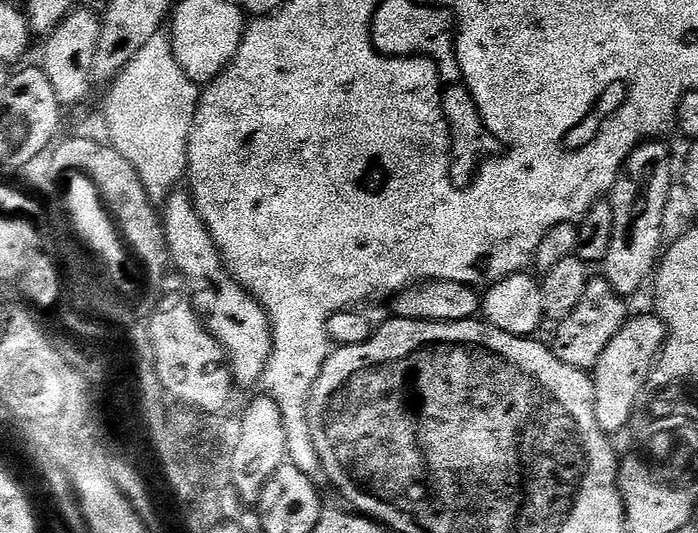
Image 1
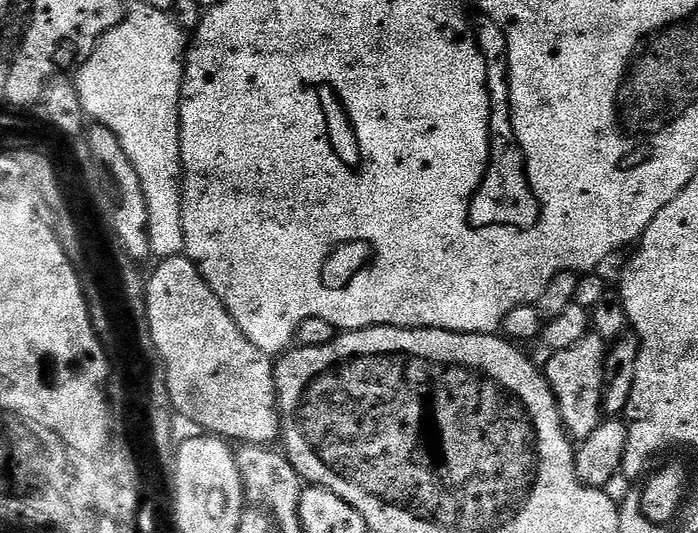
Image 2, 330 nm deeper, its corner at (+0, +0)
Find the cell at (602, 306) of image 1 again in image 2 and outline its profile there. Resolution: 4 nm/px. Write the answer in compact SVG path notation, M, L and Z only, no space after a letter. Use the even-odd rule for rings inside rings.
M589 331L586 338L581 338L574 346L558 350L547 358L546 375L548 385L560 407L560 417L564 428L573 441L579 442L590 438L602 422L602 370L606 342L598 333Z

